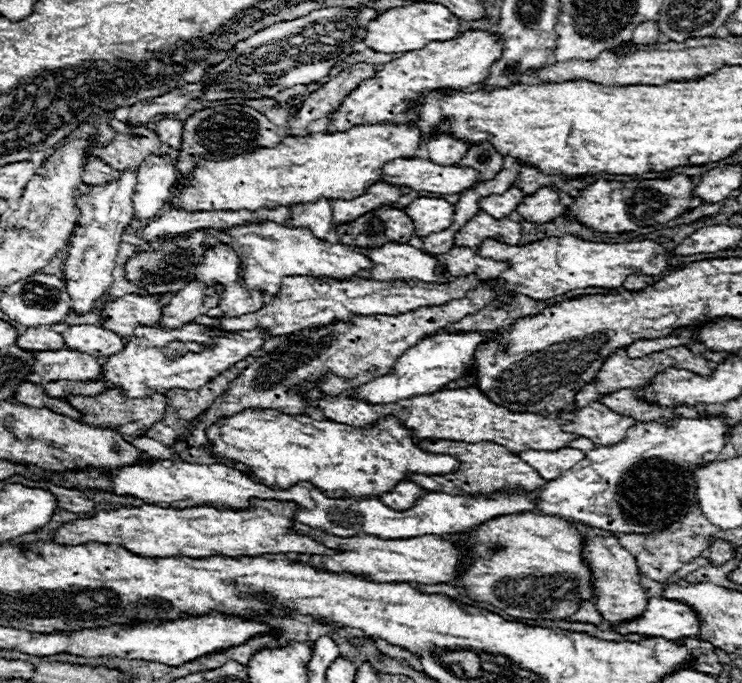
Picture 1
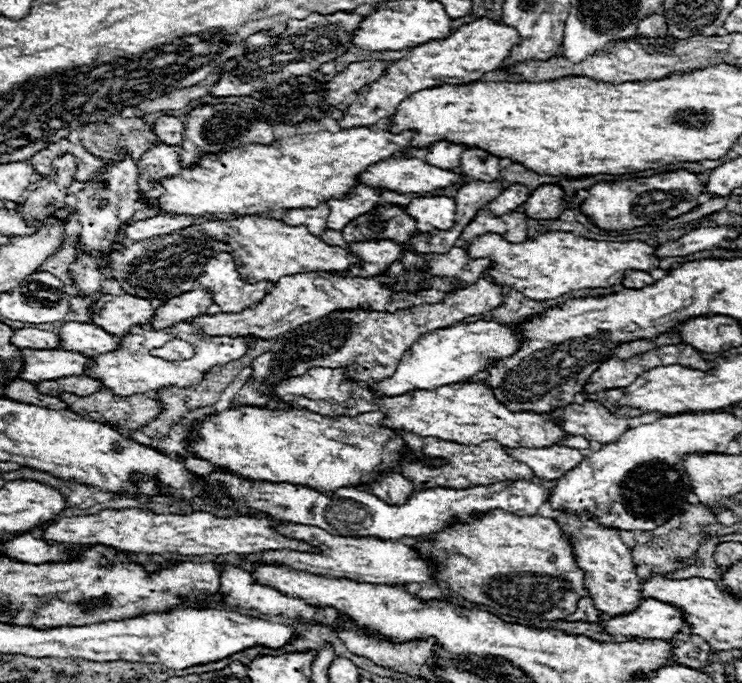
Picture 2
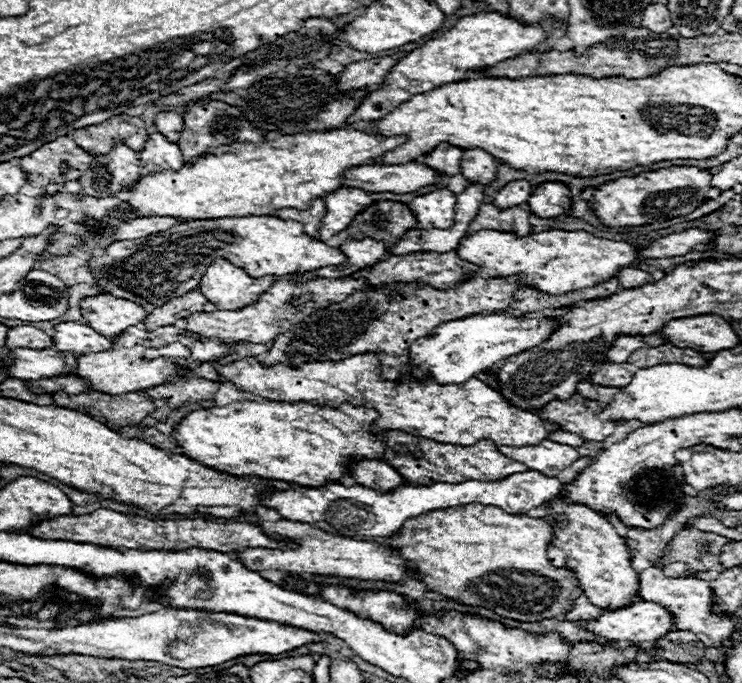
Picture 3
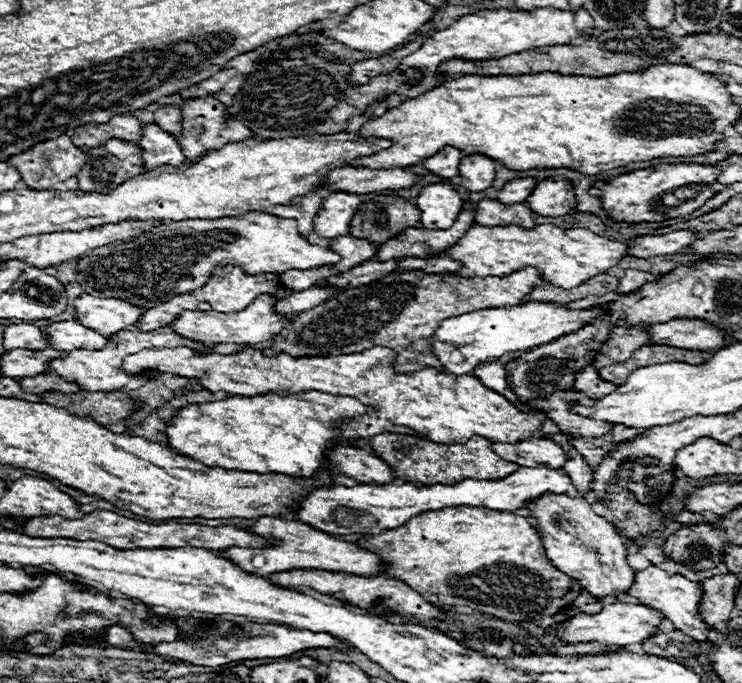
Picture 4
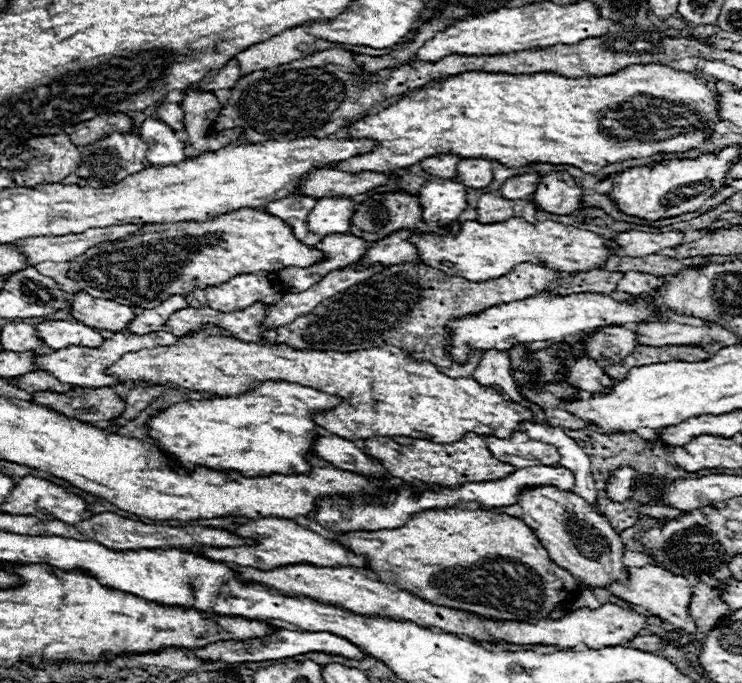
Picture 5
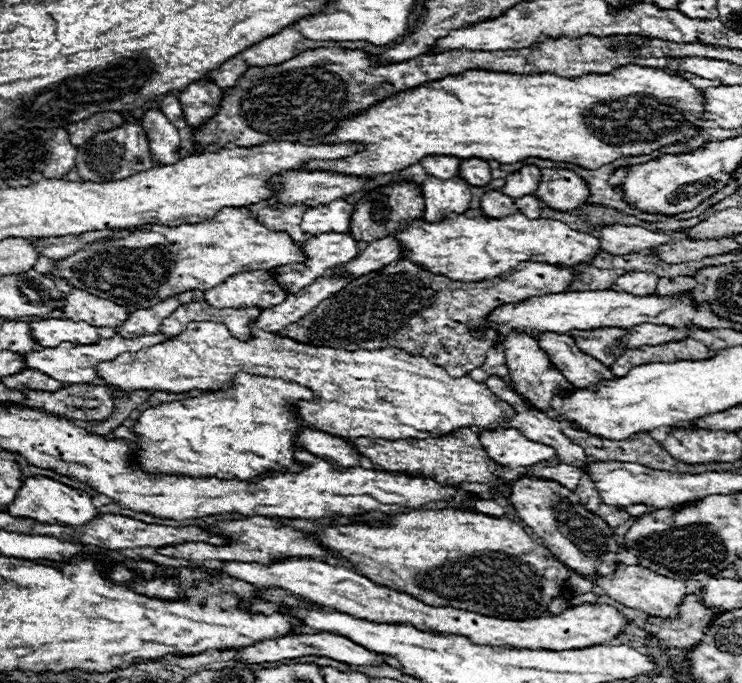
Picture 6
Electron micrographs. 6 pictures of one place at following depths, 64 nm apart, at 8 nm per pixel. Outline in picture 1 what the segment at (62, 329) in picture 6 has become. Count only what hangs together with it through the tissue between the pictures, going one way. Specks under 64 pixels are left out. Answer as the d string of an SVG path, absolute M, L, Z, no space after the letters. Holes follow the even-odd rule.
M74 324L64 332L64 344L68 350L80 350L92 354L94 358L102 358L108 354L116 354L124 348L124 338L118 334L104 330L94 324Z

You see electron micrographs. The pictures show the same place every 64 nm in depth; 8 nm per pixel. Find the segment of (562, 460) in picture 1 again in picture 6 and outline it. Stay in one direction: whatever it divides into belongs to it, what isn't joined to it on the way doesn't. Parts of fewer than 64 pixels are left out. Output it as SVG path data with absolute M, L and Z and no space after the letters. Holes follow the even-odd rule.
M496 428L496 430L480 430L480 444L484 444L486 454L502 466L520 468L534 466L540 460L550 460L556 452L540 442L528 440L516 428Z

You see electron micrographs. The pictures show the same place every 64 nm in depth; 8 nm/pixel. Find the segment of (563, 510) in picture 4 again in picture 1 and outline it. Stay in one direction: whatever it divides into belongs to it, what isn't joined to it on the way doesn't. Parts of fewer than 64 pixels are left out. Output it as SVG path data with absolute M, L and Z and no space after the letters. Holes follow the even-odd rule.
M584 526L584 562L592 566L592 578L596 578L596 582L592 582L592 588L596 590L594 604L610 624L632 620L644 612L648 598L638 580L636 560L614 536L596 534L594 528Z

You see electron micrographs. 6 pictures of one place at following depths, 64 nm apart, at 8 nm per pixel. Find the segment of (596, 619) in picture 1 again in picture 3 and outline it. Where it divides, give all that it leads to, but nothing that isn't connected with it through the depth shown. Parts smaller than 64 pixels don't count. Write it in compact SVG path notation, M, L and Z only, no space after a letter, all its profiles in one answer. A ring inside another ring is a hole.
M582 594L582 596L578 596L578 598L574 600L572 610L570 610L564 618L570 620L570 622L574 622L574 620L592 620L592 618L598 618L602 612L604 612L602 608L594 606L594 604L588 600L588 596Z

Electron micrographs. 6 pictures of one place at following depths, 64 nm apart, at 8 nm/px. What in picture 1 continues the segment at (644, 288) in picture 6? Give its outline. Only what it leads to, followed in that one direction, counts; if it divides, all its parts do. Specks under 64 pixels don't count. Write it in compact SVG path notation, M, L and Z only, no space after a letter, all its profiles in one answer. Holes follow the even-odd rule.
M632 276L632 278L628 278L624 282L624 288L626 290L642 290L642 288L646 288L646 286L654 284L654 282L656 280L654 278L648 278L648 276Z

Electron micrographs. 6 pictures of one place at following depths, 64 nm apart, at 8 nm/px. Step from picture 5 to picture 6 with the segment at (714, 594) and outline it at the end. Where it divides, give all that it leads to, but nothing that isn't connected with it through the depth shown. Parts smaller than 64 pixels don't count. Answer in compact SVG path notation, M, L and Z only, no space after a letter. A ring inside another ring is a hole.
M688 594L678 606L678 614L680 618L646 618L642 628L648 632L648 640L656 640L664 648L690 648L702 640L716 610L706 608L702 596Z

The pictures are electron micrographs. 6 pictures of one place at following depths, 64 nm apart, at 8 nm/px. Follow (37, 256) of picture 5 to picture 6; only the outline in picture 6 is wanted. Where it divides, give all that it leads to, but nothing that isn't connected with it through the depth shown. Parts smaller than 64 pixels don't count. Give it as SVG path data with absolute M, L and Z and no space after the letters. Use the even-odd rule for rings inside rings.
M94 230L88 234L78 234L78 236L68 236L68 238L38 238L38 250L42 256L48 256L50 260L58 260L58 258L72 256L84 244L112 236L112 232L114 230Z

